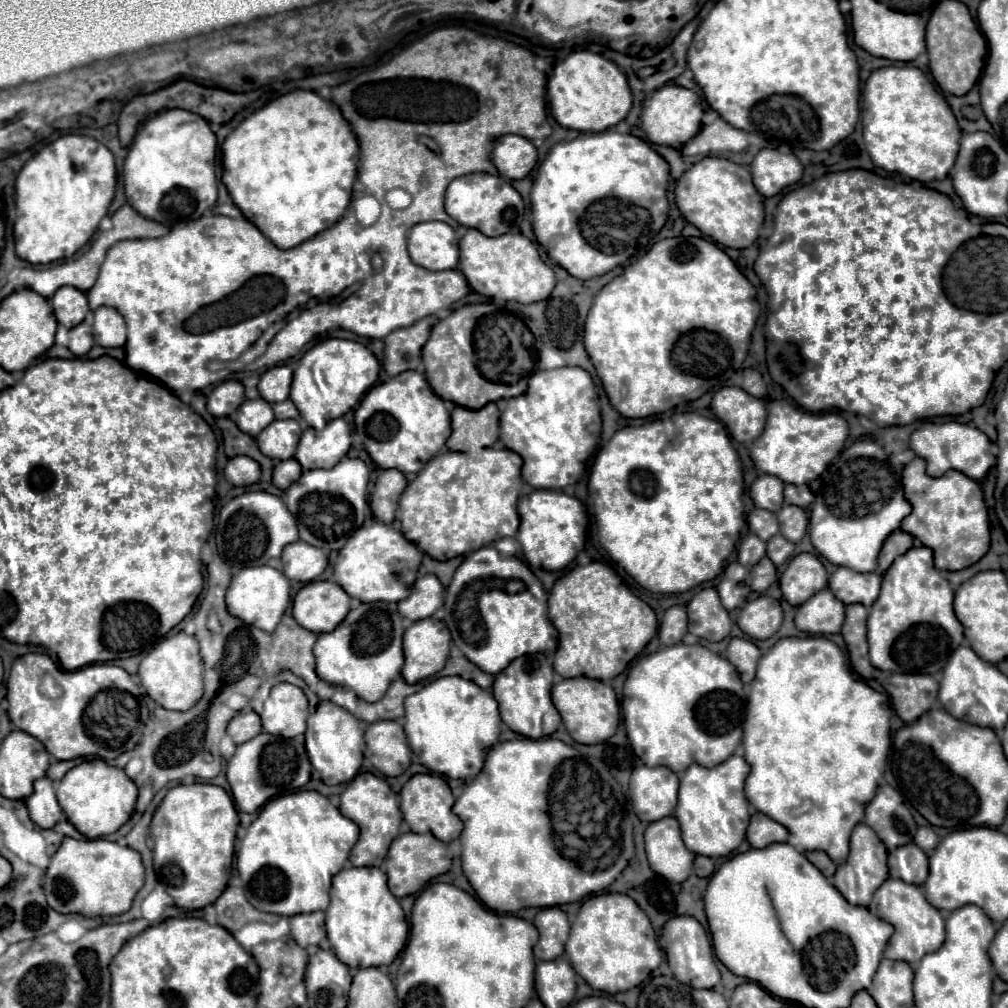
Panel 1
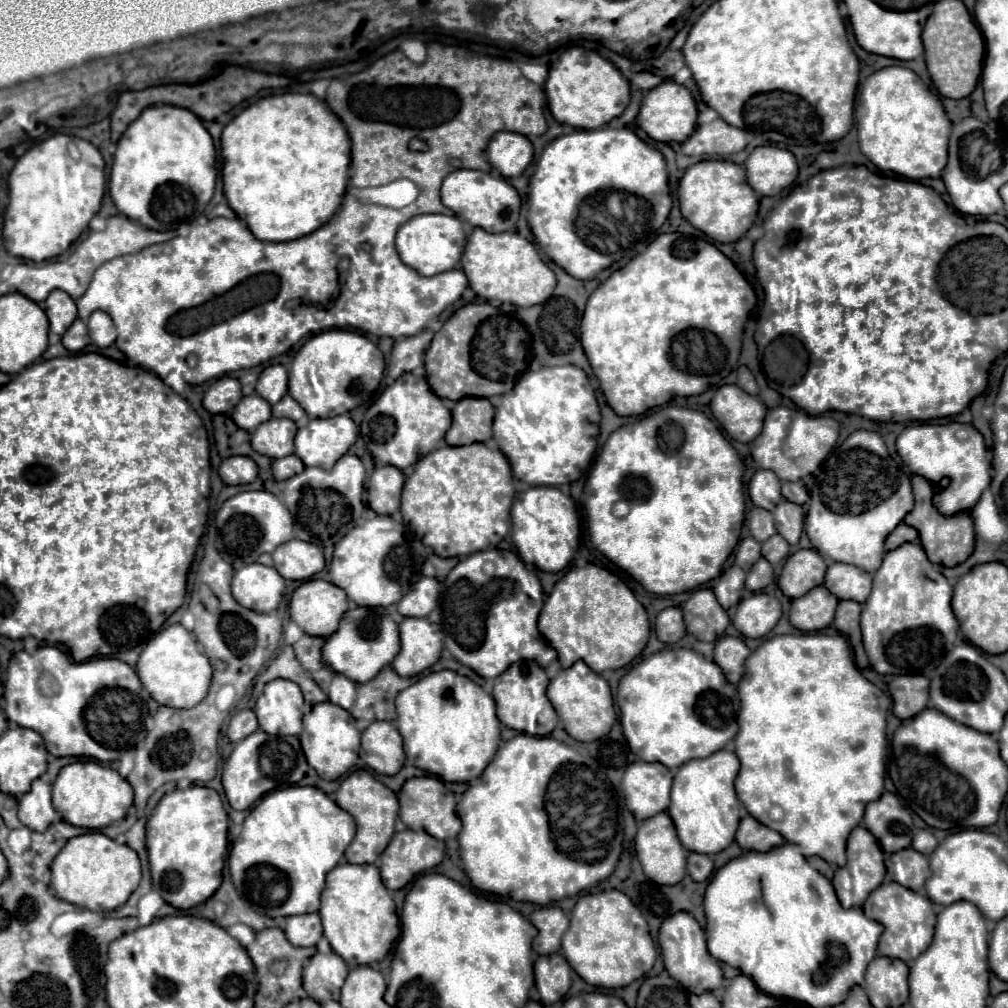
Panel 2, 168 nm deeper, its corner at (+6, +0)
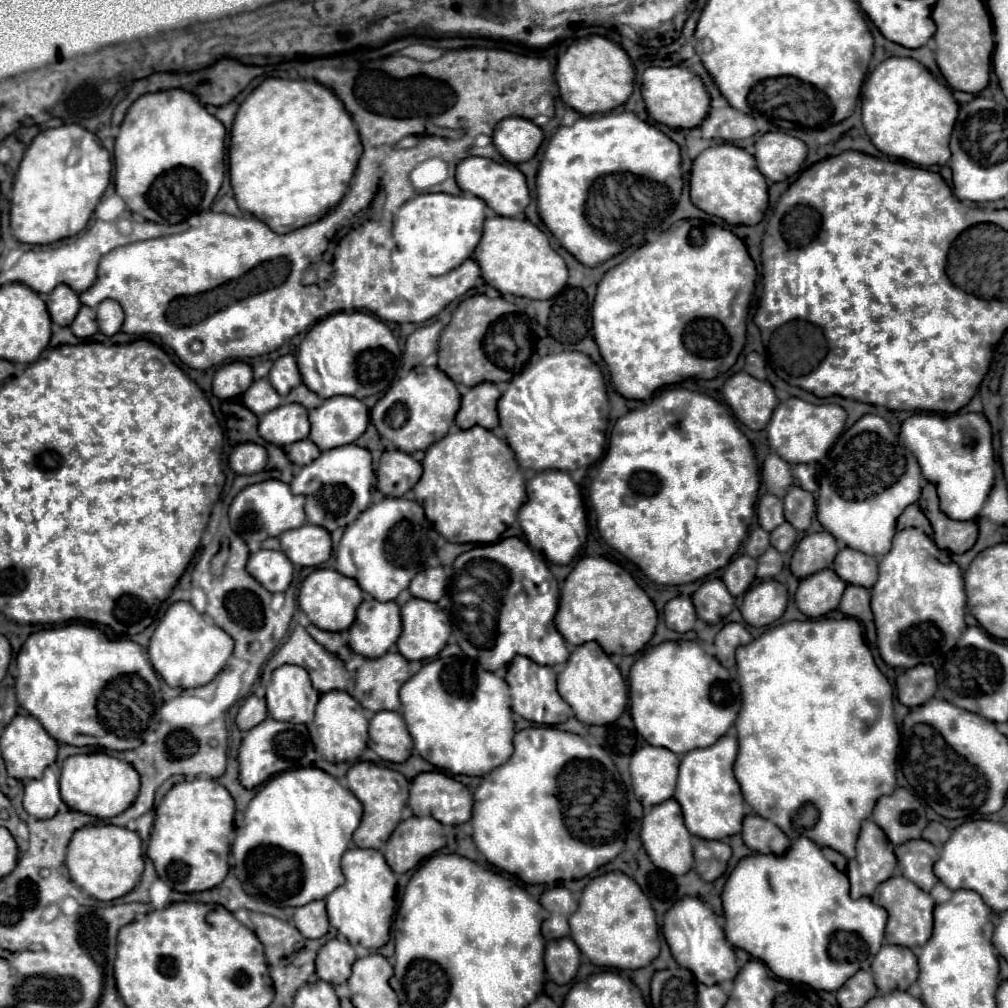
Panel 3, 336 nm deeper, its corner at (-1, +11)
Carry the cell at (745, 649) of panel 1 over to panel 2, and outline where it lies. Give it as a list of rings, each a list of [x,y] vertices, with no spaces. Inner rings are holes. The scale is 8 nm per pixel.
[[[721,636],[715,644],[715,652],[713,652],[713,660],[715,664],[723,670],[725,678],[731,684],[737,684],[741,680],[741,672],[743,672],[743,662],[745,658],[751,654],[751,650],[745,646],[745,642],[741,638],[735,636]]]

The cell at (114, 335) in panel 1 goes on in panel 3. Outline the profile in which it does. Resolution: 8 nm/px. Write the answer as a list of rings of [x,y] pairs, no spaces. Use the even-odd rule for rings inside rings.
[[[104,299],[98,307],[96,307],[96,323],[100,327],[100,333],[104,335],[114,335],[120,331],[122,323],[124,323],[124,311],[122,307],[112,301],[112,299]]]

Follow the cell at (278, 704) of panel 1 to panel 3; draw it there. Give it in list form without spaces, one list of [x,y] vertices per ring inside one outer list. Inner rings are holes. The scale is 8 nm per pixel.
[[[282,665],[272,673],[272,681],[266,687],[266,703],[272,719],[310,723],[316,701],[318,691],[302,667]]]

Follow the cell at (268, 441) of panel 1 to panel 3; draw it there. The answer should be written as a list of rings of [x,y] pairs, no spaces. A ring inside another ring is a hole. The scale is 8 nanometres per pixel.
[[[286,403],[268,411],[258,425],[258,433],[264,441],[280,447],[302,441],[310,433],[308,411],[302,405]]]

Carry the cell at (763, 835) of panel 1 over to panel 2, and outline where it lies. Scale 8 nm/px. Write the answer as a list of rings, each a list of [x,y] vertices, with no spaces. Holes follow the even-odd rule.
[[[745,816],[741,820],[735,840],[741,846],[741,850],[745,850],[745,852],[751,852],[751,850],[753,852],[769,852],[769,850],[785,844],[785,840],[779,832],[769,830],[761,822],[753,820],[753,816]]]

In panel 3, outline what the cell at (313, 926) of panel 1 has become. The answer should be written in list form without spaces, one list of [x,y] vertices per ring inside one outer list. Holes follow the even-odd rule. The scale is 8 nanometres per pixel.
[[[312,901],[308,905],[296,907],[292,921],[300,929],[300,933],[308,939],[318,939],[318,937],[326,935],[328,927],[330,927],[324,901]]]

